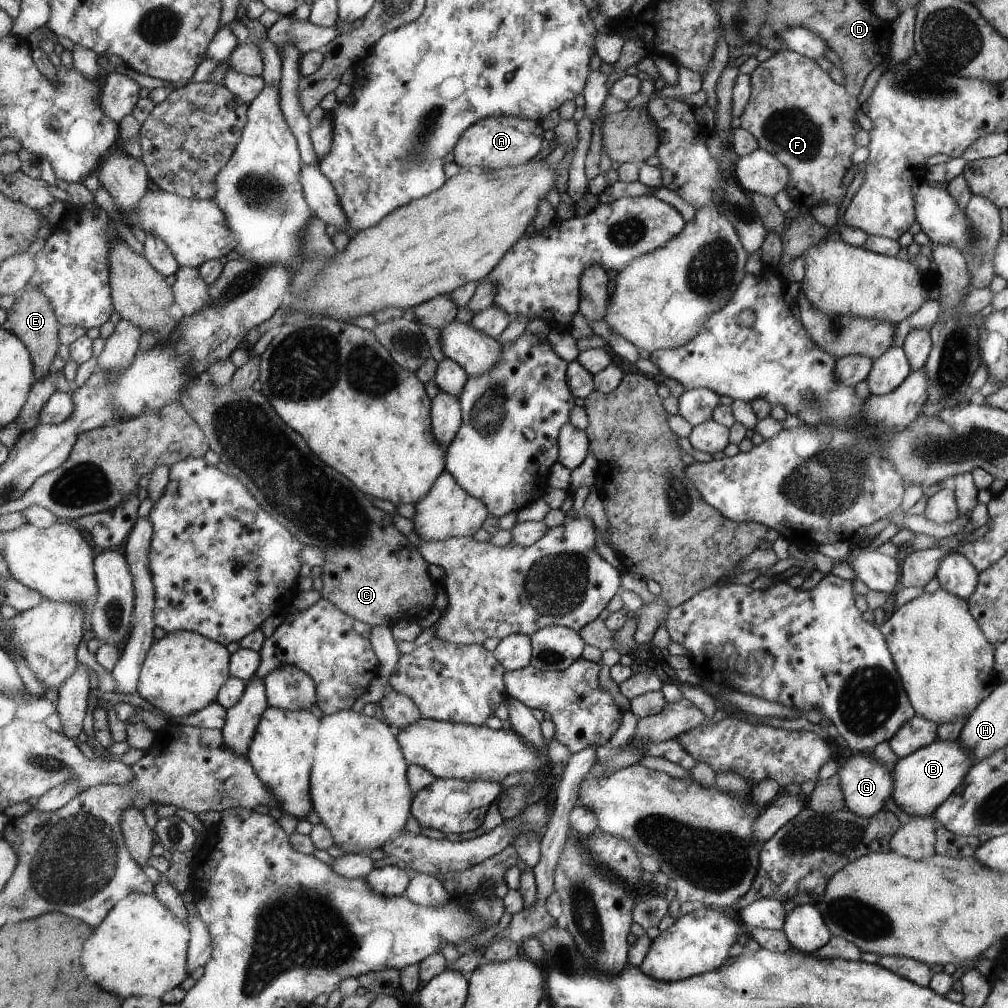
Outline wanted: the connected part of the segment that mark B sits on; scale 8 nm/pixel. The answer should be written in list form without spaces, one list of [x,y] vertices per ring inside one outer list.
[[[935,739],[931,744],[918,748],[911,755],[897,759],[892,766],[892,794],[896,806],[911,817],[929,816],[952,794],[971,766],[968,750],[965,751],[958,740]]]

